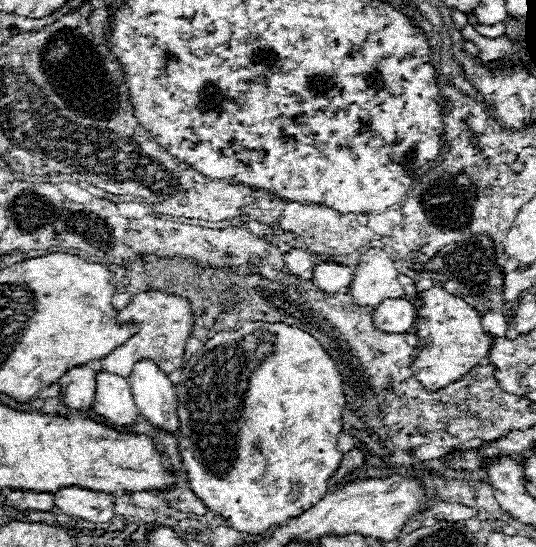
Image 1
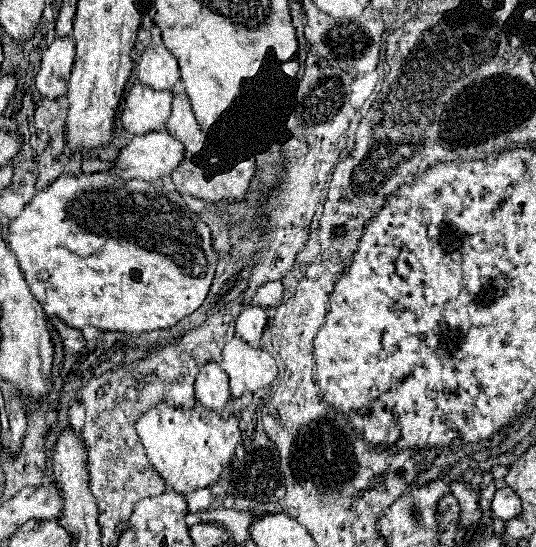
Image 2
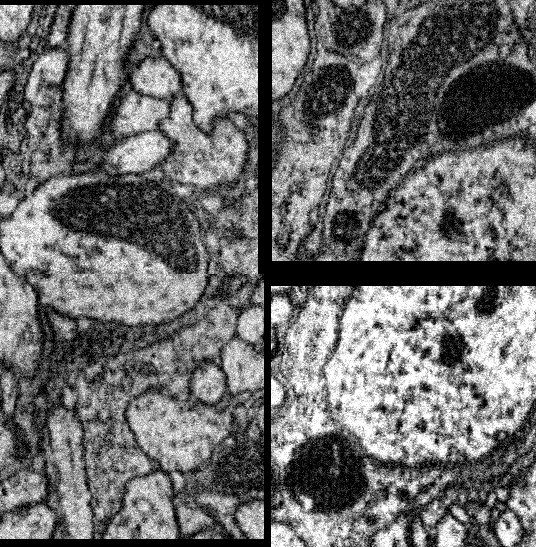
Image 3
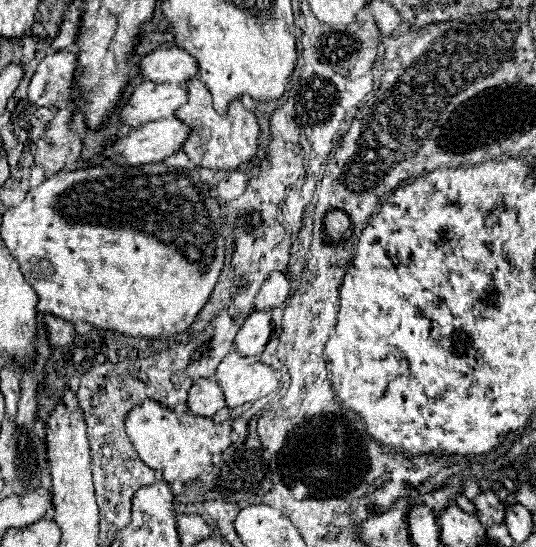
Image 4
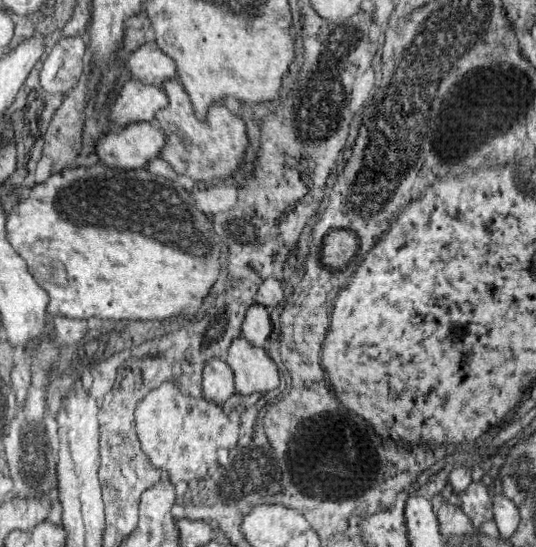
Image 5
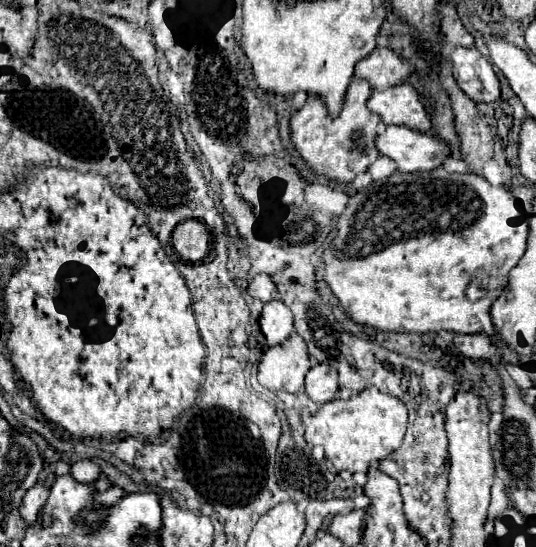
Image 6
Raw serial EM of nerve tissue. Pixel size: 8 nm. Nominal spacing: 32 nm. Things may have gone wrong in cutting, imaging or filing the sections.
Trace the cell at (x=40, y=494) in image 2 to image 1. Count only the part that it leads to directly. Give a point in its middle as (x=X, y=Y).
(x=506, y=475)

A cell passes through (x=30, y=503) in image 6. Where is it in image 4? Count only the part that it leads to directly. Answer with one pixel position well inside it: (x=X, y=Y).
(x=519, y=520)

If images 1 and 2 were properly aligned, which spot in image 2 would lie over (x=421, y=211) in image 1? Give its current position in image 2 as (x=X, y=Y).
(x=313, y=424)

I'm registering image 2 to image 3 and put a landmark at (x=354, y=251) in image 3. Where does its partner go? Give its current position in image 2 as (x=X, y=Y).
(x=345, y=256)

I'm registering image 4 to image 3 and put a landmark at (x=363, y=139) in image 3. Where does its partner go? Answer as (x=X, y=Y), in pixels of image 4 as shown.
(x=351, y=147)

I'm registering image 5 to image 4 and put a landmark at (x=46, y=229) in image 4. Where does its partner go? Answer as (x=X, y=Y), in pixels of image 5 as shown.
(x=51, y=229)

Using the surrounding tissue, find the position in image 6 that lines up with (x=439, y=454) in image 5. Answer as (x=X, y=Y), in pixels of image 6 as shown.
(x=108, y=451)

